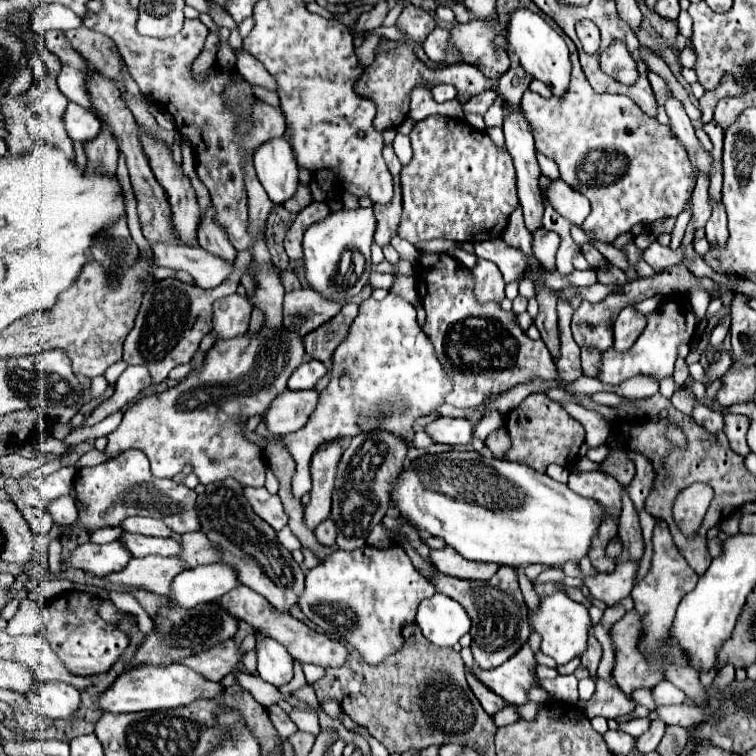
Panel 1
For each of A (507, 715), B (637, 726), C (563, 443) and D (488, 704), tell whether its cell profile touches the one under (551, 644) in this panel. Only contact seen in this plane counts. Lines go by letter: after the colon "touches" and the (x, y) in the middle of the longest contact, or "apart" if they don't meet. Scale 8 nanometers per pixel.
A: apart
B: apart
C: apart
D: apart

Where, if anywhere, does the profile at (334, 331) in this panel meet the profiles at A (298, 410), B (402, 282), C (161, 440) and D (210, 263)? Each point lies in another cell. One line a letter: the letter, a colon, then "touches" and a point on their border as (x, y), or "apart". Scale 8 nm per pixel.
A: apart
B: apart
C: touches (304, 347)
D: apart

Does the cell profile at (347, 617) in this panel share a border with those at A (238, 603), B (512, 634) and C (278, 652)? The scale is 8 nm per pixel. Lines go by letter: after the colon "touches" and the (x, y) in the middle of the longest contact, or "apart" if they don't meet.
A: touches (338, 638)
B: touches (434, 586)
C: apart

